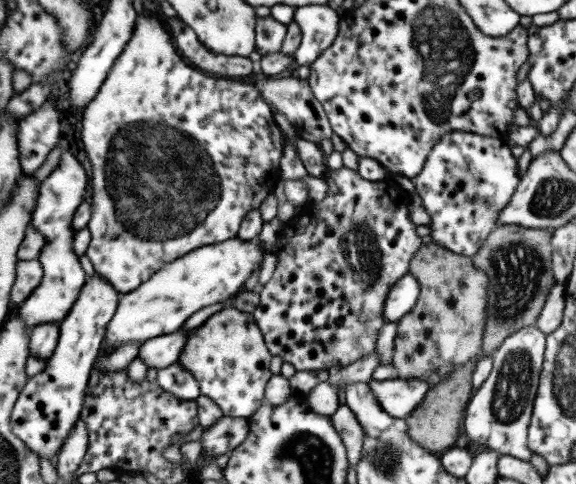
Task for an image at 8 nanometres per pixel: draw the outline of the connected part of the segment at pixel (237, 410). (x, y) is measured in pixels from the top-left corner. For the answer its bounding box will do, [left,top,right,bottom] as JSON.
[178,306,274,417]

